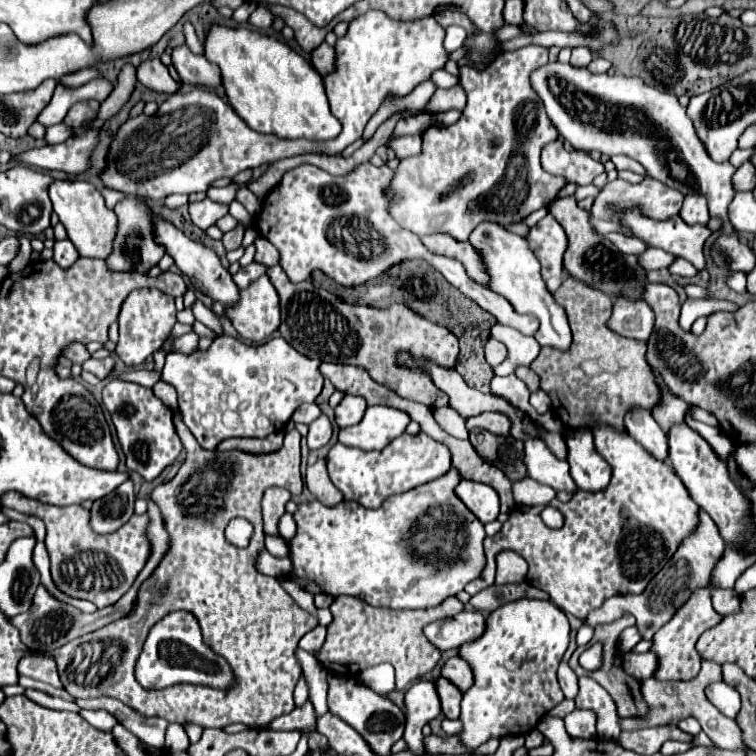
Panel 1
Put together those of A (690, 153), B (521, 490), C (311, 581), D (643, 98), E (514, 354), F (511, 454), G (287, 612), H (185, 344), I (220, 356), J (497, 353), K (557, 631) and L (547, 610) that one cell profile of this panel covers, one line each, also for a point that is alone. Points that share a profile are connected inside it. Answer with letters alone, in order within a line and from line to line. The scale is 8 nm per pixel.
A D
B
C
E
F
G
H
I
J
K L

